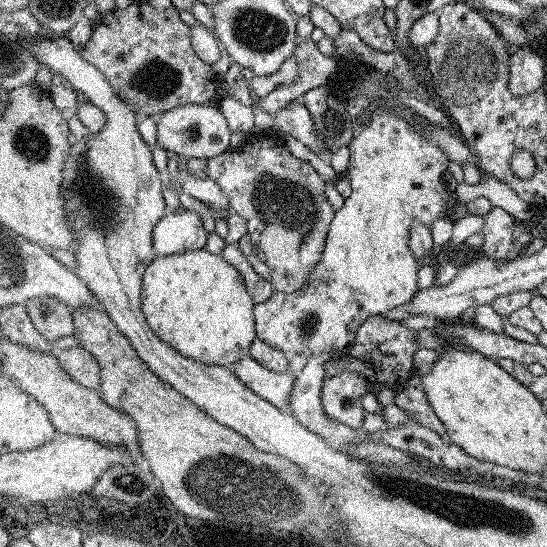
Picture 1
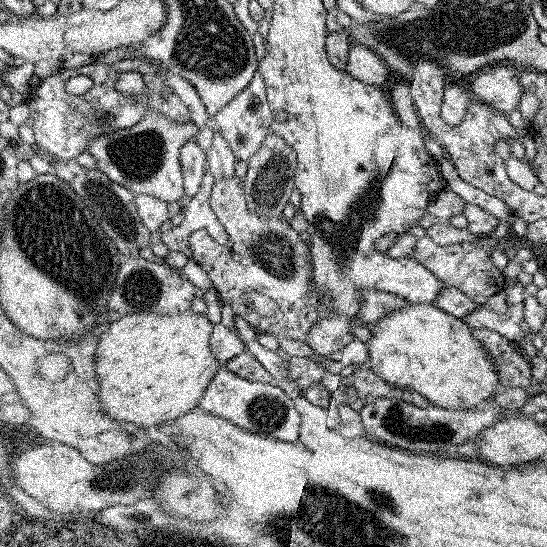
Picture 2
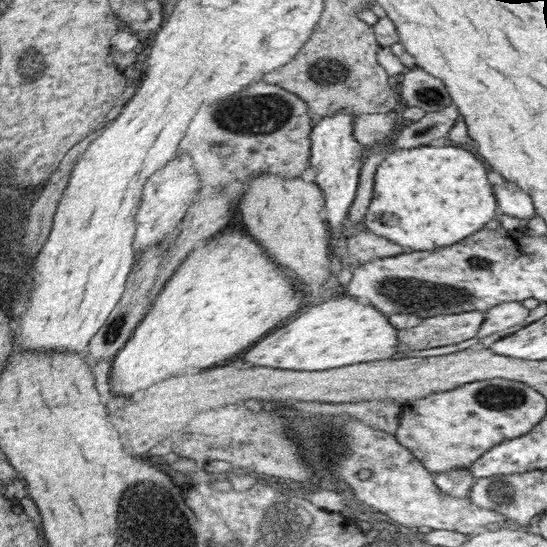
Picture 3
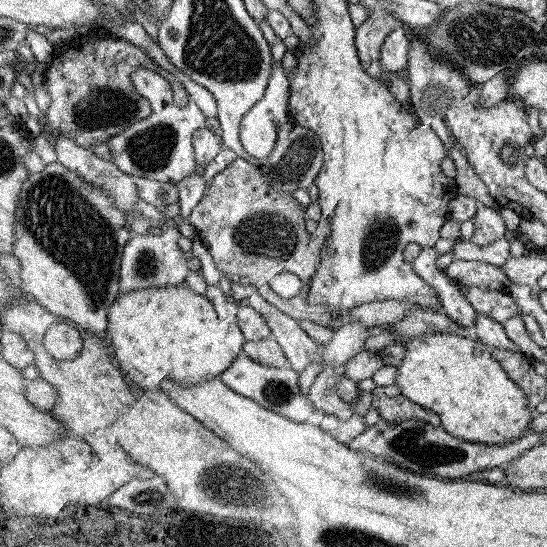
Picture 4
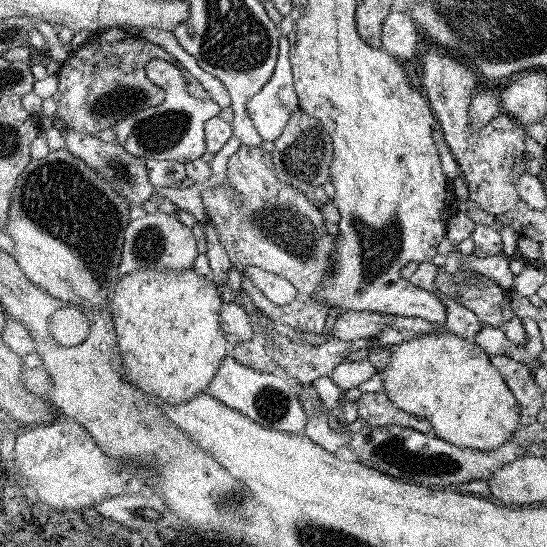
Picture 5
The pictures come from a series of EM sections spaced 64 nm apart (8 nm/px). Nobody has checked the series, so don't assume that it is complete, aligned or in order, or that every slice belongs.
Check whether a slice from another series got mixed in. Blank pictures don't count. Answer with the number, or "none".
3

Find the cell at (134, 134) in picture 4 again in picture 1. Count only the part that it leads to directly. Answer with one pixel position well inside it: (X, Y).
(190, 131)

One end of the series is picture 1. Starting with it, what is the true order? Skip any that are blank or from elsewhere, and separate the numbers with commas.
1, 4, 5, 2

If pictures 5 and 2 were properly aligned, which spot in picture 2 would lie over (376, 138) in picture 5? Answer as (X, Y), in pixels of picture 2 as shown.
(342, 148)

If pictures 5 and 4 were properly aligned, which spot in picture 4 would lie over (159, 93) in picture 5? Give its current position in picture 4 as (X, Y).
(143, 102)

